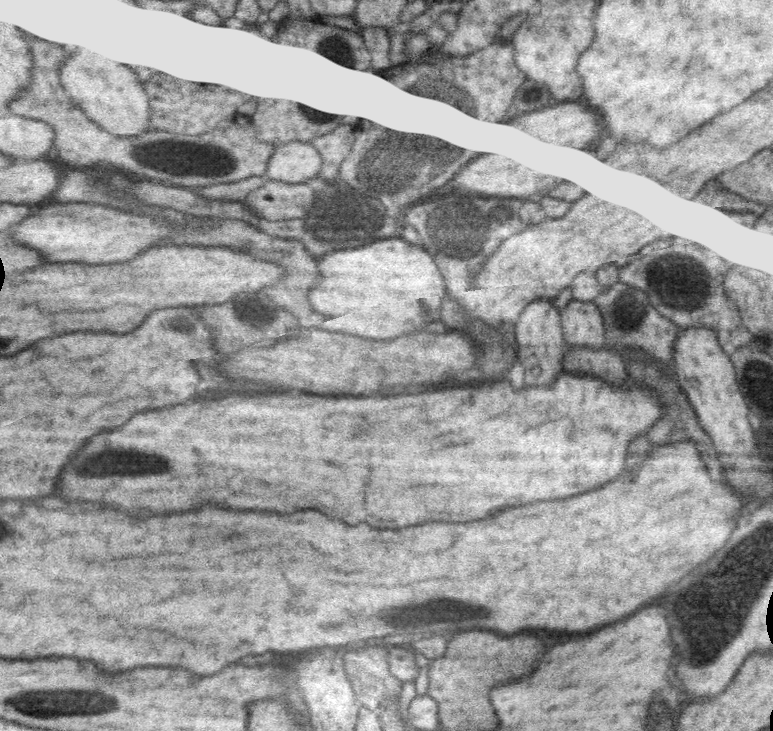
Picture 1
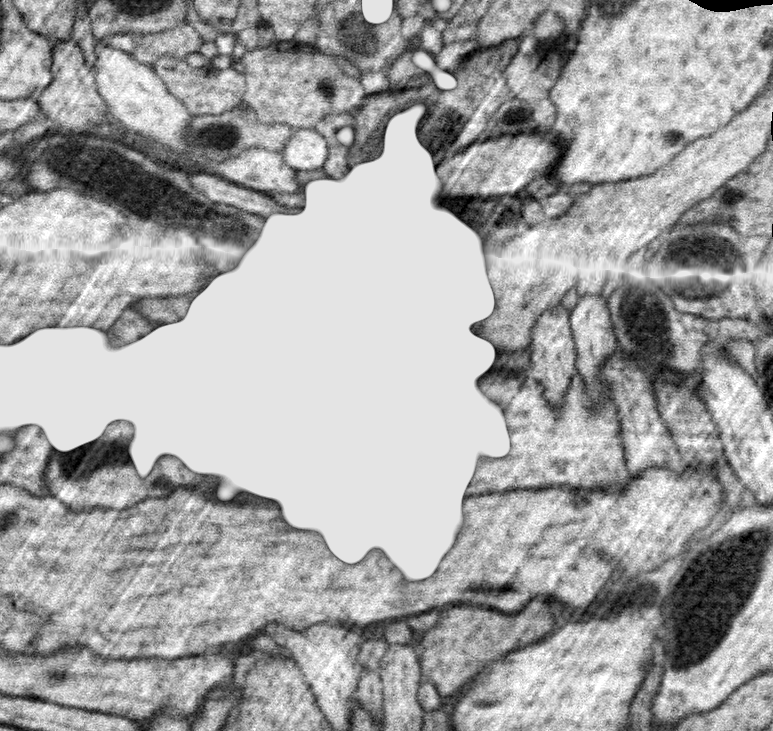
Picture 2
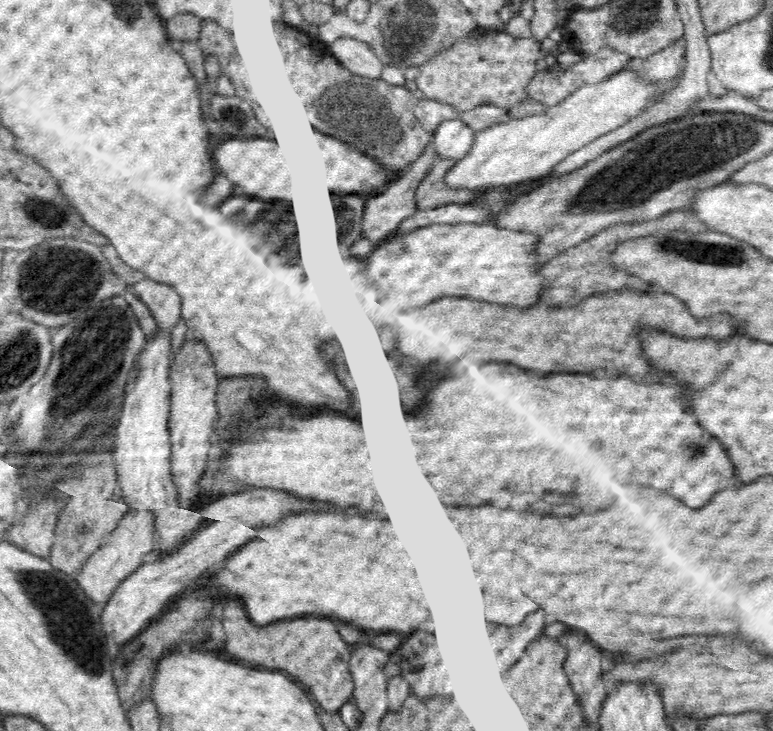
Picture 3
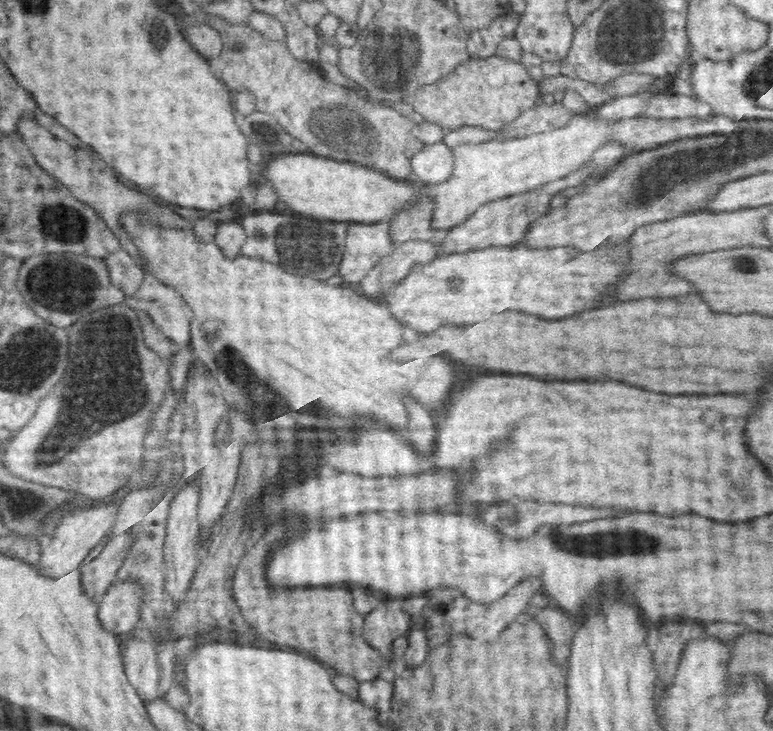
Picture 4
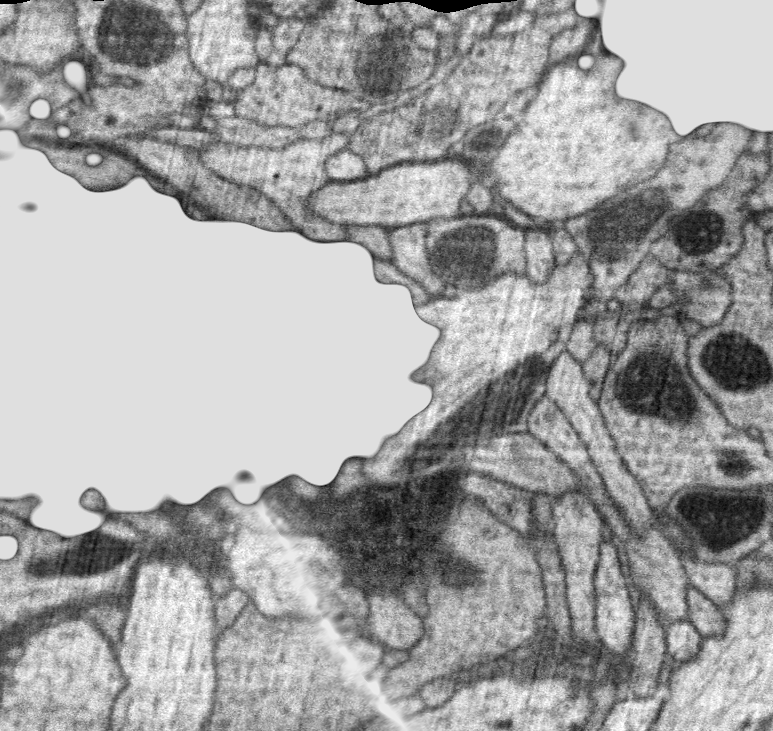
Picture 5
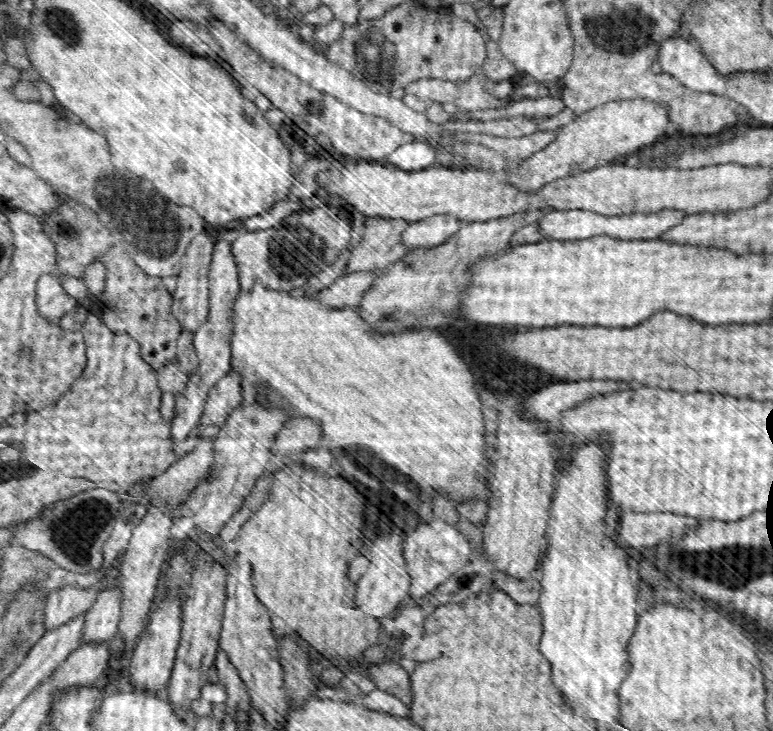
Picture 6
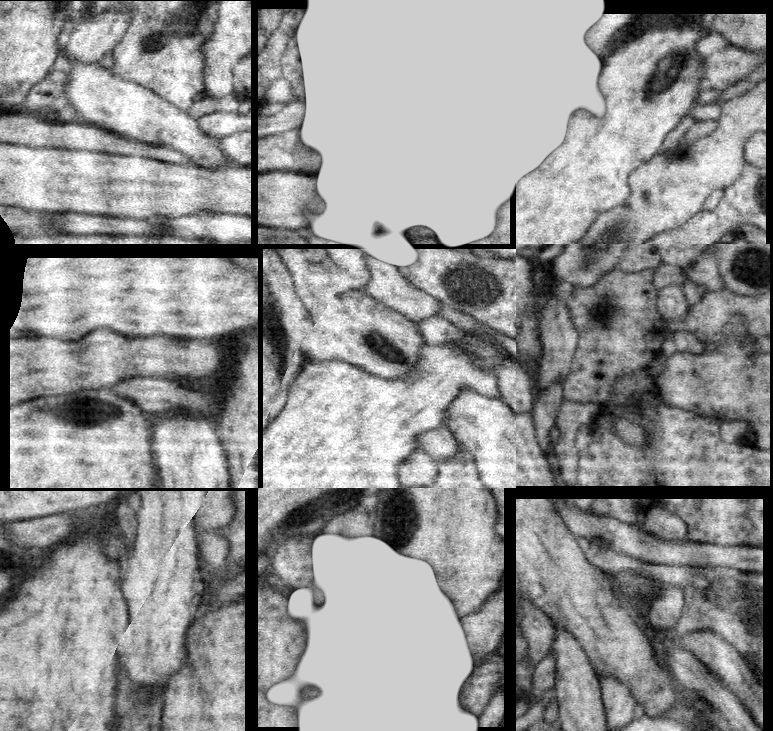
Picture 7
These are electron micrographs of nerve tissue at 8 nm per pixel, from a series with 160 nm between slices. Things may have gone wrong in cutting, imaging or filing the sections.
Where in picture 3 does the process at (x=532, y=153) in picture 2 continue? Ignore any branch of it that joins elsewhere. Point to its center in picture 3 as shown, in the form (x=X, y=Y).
(x=267, y=169)

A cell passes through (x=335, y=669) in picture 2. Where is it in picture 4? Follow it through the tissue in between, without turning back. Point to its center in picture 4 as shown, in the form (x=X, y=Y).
(x=449, y=612)

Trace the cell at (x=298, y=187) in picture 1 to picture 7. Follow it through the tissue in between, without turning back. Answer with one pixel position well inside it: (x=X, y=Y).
(x=386, y=285)

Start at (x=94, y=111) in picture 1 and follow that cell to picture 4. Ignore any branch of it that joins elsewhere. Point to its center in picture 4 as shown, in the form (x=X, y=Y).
(x=484, y=173)

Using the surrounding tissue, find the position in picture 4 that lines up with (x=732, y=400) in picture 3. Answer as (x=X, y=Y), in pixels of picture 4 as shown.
(x=749, y=406)

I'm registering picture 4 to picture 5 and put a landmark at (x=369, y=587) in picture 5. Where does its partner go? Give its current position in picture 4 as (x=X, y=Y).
(x=418, y=572)

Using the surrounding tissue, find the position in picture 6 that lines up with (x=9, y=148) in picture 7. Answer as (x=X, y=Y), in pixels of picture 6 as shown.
(x=752, y=154)

